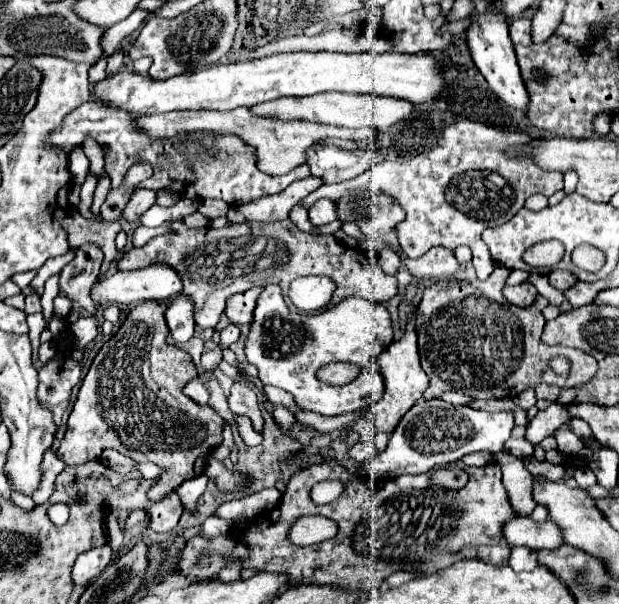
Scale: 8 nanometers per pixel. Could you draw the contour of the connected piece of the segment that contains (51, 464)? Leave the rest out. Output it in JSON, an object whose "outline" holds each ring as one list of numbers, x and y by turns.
{"outline":[[52,449,44,455,44,461,42,461,42,487,40,487,40,491,36,491,34,493,34,503,36,505,42,505,44,501,48,501,50,499,50,495,56,491,56,477,64,471,64,463,52,453]]}

